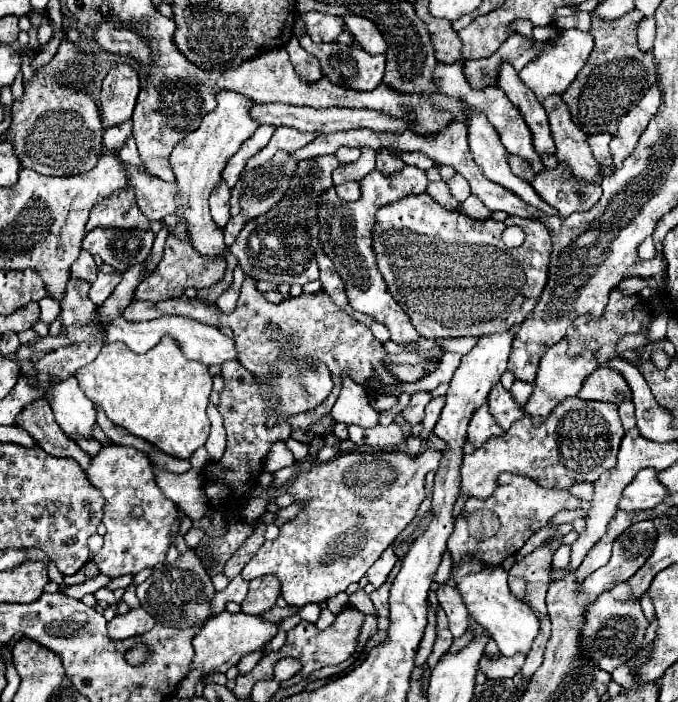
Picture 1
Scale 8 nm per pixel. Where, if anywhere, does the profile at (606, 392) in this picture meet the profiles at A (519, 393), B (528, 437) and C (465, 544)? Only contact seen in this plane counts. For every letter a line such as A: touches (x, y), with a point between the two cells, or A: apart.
A: apart
B: touches (597, 400)
C: apart

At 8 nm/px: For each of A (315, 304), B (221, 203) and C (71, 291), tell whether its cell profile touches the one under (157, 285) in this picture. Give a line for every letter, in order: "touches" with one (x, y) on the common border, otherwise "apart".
A: touches (159, 301)
B: apart
C: apart

